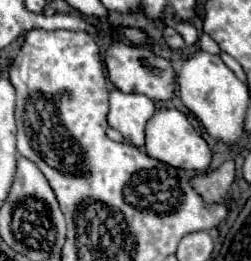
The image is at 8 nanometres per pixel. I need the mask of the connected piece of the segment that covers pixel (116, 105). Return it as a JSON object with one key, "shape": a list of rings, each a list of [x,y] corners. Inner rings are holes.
{"shape":[[[113,88],[109,92],[107,124],[119,130],[125,142],[133,146],[145,144],[145,124],[155,114],[155,104],[143,94],[125,94]]]}

